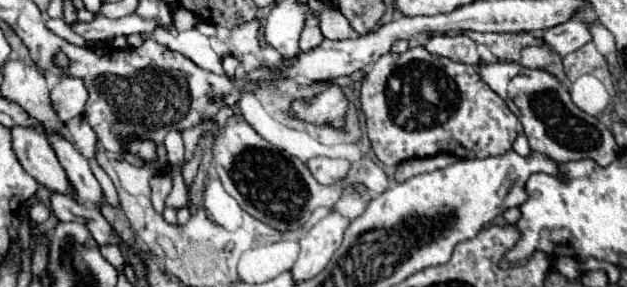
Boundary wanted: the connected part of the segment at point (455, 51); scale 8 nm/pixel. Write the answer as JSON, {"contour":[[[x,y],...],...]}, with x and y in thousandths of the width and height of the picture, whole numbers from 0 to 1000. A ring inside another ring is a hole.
{"contour":[[[689,122],[679,157],[676,157],[686,185],[692,192],[705,192],[715,199],[721,213],[734,213],[734,220],[746,220],[746,226],[762,226],[766,199],[759,185],[759,150],[753,136],[746,136],[743,122]]]}

